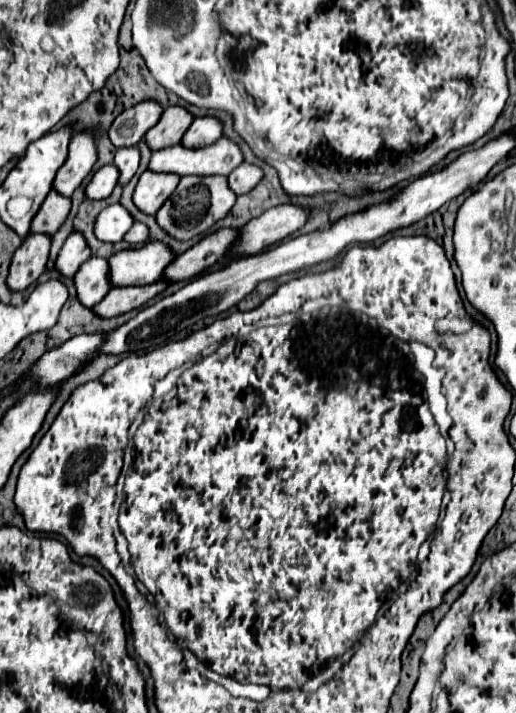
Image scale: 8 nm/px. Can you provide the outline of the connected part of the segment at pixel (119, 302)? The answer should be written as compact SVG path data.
M158 280L150 286L128 286L128 288L114 288L110 290L102 302L98 302L92 312L98 318L114 318L120 314L126 314L130 310L142 308L148 300L152 300L156 294L160 294L168 284Z

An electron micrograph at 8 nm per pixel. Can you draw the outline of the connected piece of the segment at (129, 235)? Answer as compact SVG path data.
M136 222L136 224L126 232L124 240L126 240L128 244L142 244L142 242L148 240L148 228L146 228L144 224Z

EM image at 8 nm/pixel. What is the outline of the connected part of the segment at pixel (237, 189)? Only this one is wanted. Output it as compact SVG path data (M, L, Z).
M240 164L236 170L232 170L232 174L228 176L228 186L230 190L240 196L240 194L246 194L250 192L258 180L262 180L262 170L258 166L252 166L252 164Z

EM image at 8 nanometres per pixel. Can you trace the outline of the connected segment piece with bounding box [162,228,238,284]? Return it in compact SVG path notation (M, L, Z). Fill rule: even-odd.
M222 228L216 234L206 236L204 240L200 240L198 244L194 244L192 248L188 248L184 254L180 254L178 258L174 258L164 274L162 280L166 282L182 282L182 280L190 280L202 272L206 272L210 266L214 266L220 258L224 258L224 254L228 252L230 244L236 238L236 230L232 228Z

